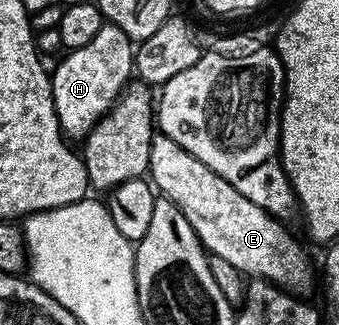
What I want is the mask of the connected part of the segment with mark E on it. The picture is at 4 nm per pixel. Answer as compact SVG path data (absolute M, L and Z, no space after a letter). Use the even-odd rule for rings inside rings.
M161 133L155 134L152 141L148 175L153 186L188 217L188 225L192 225L210 255L224 257L224 261L243 276L272 283L284 291L306 293L302 291L313 285L314 267L297 237L286 228L289 226L269 215L256 201L248 201L248 197L244 197L240 189L232 189L220 173L212 173L204 161L196 161L188 149Z

